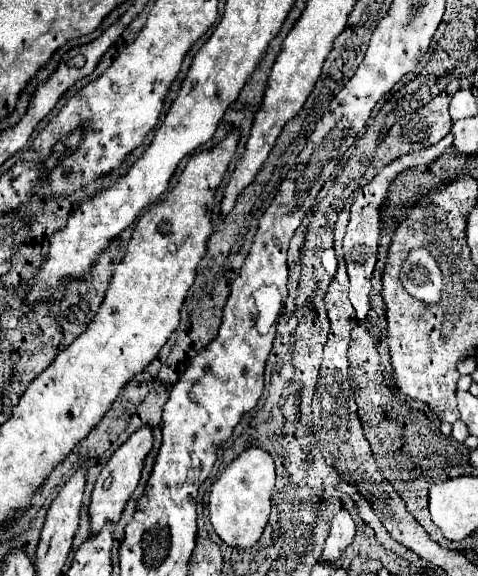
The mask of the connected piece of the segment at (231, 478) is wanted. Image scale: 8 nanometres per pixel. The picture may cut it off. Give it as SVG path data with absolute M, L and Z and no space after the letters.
M260 448L244 450L212 484L208 510L210 522L218 538L232 548L250 548L258 542L268 516L270 516L270 494L274 488L274 460Z

